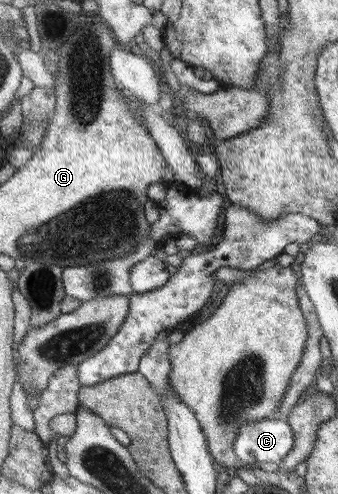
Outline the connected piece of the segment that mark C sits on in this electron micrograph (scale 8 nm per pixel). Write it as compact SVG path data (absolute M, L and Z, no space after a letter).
M275 417L272 419L261 419L247 422L241 426L238 436L232 442L232 452L242 463L274 463L282 464L284 455L292 446L293 436L291 428L285 419Z

